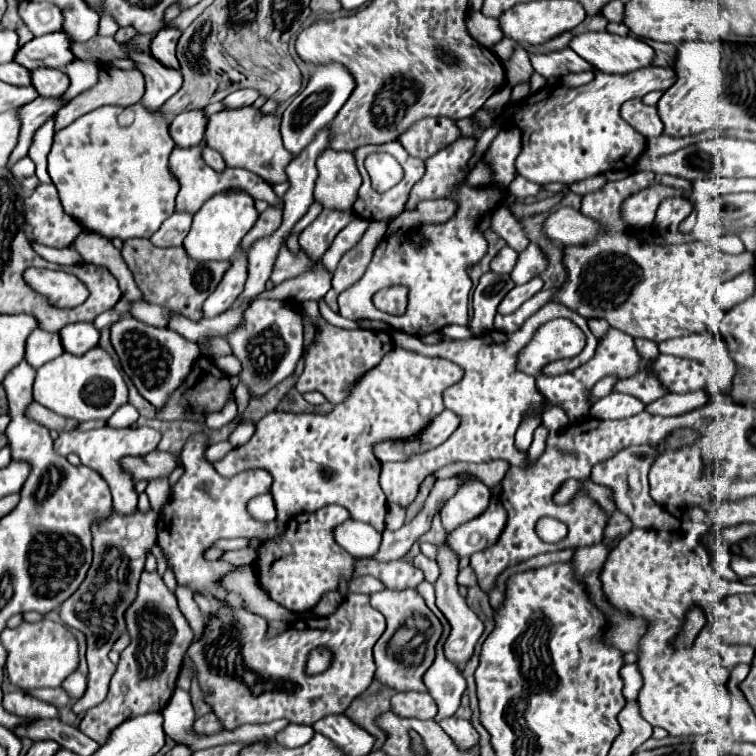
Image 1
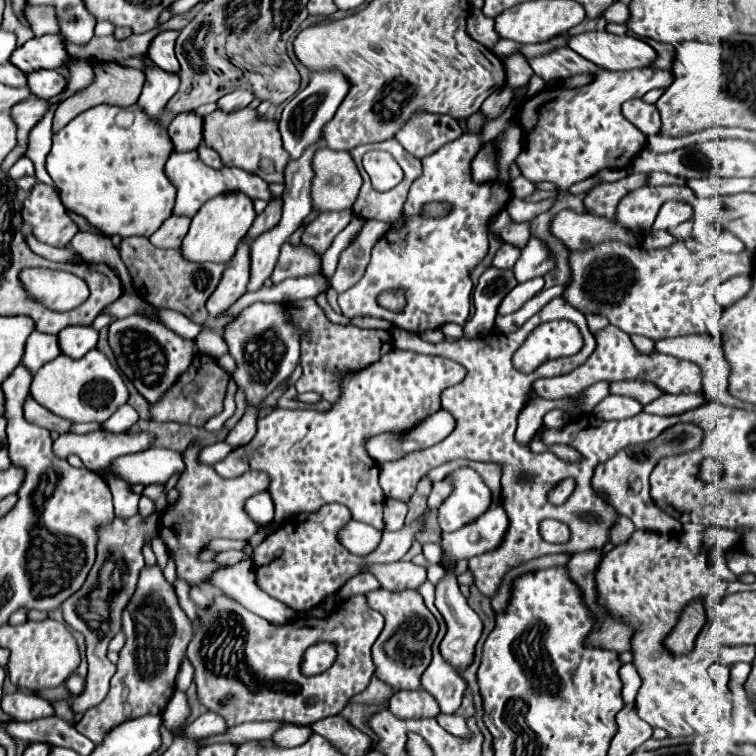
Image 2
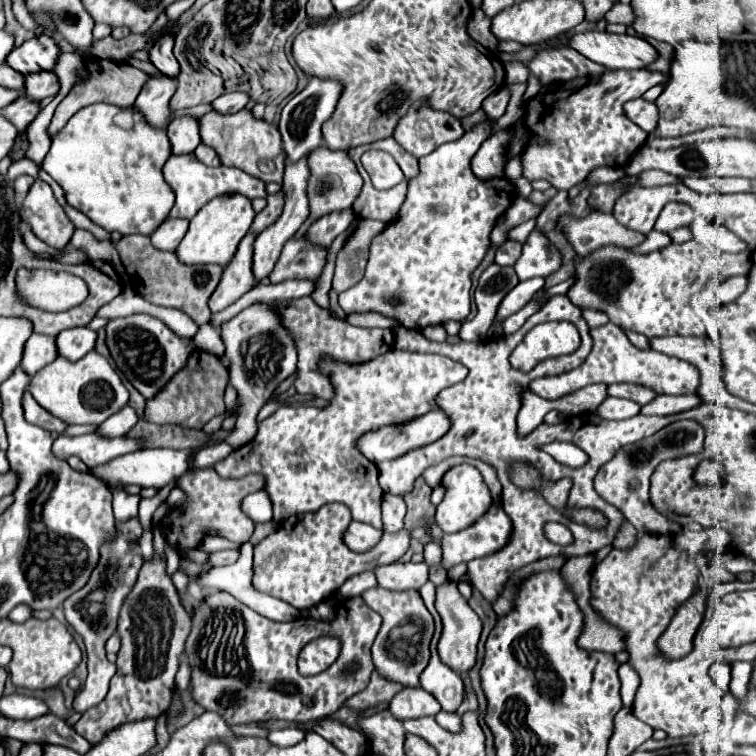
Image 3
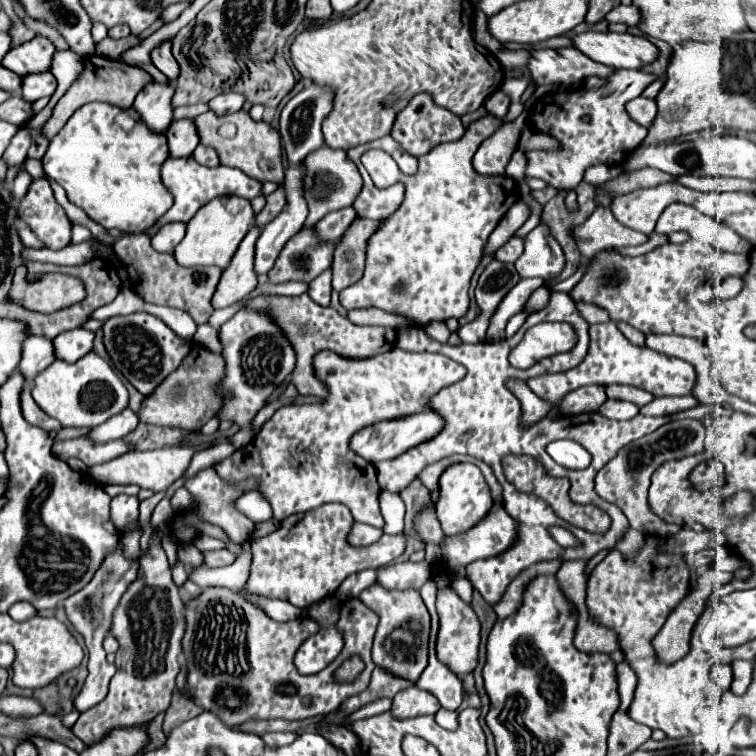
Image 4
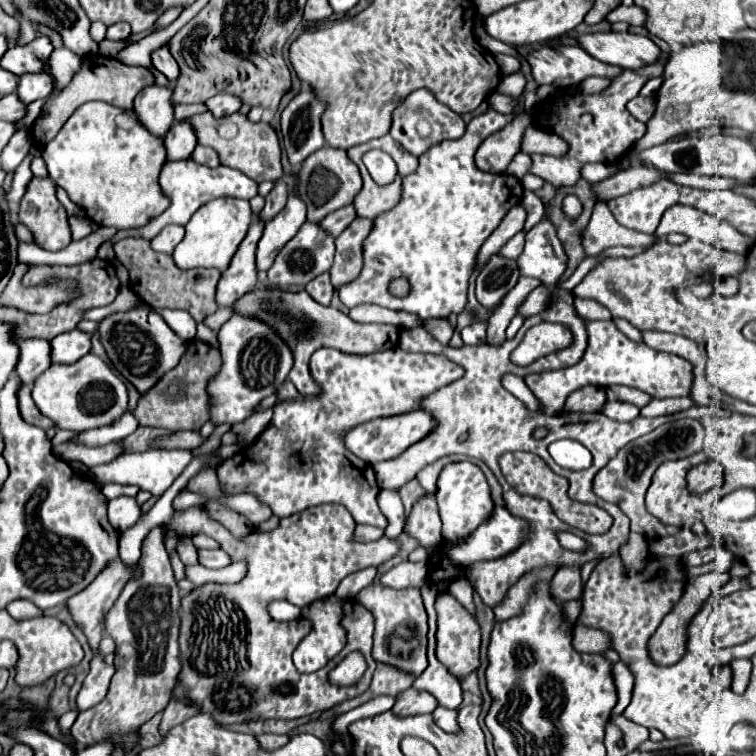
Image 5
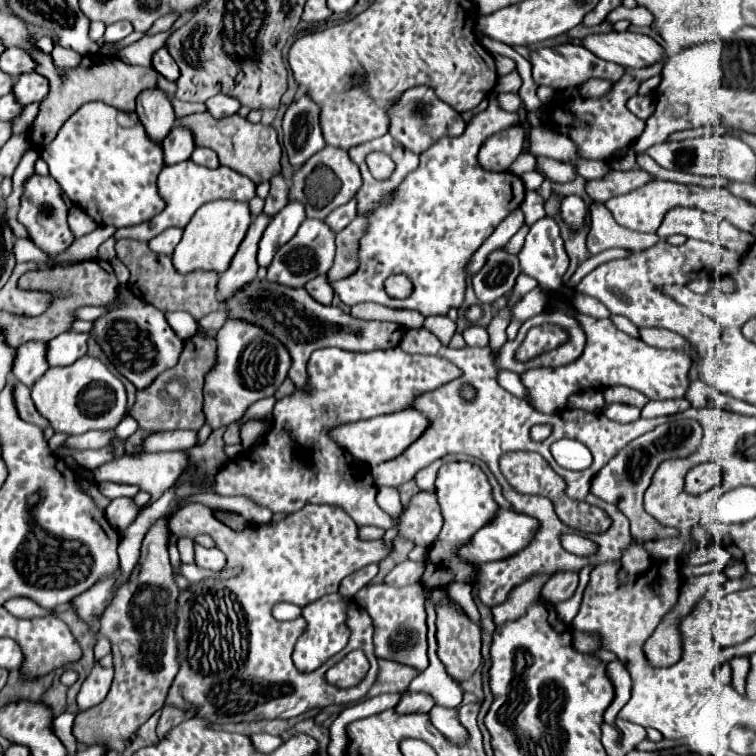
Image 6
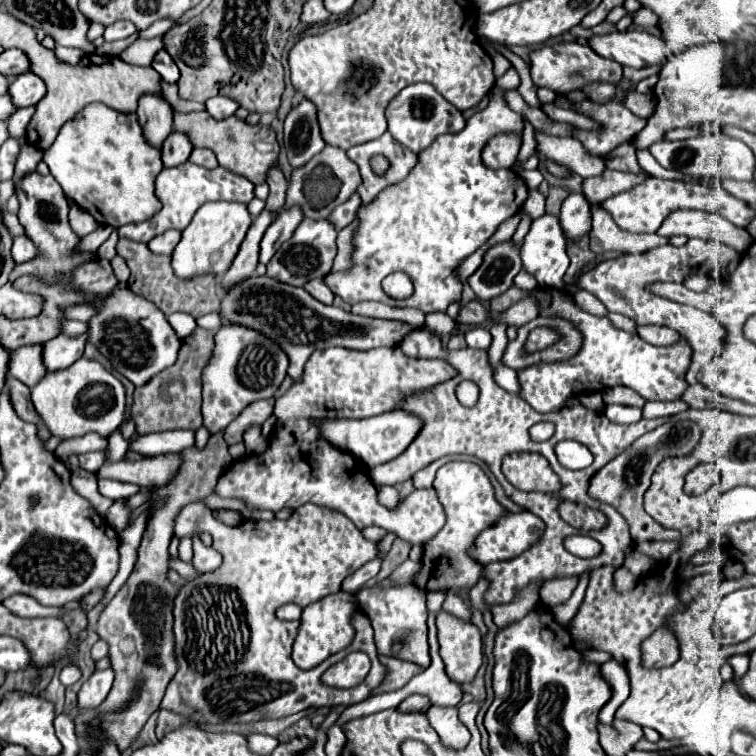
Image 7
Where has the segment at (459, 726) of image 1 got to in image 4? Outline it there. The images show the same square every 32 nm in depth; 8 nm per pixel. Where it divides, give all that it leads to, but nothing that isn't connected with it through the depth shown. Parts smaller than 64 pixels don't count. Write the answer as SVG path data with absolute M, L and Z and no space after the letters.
M440 708L436 714L436 724L446 728L446 730L456 730L458 728L458 712L452 712L452 710L446 710L446 708Z

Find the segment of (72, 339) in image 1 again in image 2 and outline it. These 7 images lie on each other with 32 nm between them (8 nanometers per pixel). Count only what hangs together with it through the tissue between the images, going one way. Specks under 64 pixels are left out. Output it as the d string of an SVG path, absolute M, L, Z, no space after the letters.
M74 326L74 328L64 328L58 334L58 346L62 354L78 360L92 348L96 348L98 332L90 326Z

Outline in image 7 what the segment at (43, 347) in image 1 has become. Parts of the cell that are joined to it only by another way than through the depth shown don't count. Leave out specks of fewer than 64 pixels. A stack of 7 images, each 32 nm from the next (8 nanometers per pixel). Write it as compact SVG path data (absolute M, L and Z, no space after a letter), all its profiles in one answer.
M32 344L14 350L10 354L8 374L24 382L28 388L34 388L46 376L46 368L40 360L40 352L42 352L42 344Z

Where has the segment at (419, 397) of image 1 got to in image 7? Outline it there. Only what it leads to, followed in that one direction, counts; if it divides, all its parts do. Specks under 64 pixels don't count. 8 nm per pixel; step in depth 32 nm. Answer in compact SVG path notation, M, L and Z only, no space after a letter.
M396 346L396 348L372 348L372 350L366 350L366 352L348 350L348 348L316 350L316 352L308 358L308 362L306 362L306 366L304 366L302 378L300 378L298 382L294 382L294 384L290 386L290 390L288 390L284 396L280 396L280 398L276 400L274 416L278 418L278 422L276 422L276 428L278 428L278 430L276 430L276 436L272 436L272 440L270 440L270 450L266 450L264 454L246 456L244 460L236 462L230 472L222 474L222 476L220 476L220 482L218 482L218 486L216 486L218 496L242 500L242 502L244 502L248 508L252 508L252 510L274 510L274 512L278 512L278 510L282 510L282 508L298 508L298 506L302 506L302 504L306 504L306 502L312 502L312 504L316 504L316 506L324 506L324 508L342 512L342 514L344 514L346 518L350 518L352 522L360 522L360 524L358 524L360 528L366 528L366 526L382 526L382 528L394 532L398 537L410 542L412 545L423 545L430 538L434 537L438 533L438 530L441 530L442 526L446 524L446 514L444 514L444 508L442 508L442 504L440 504L440 500L438 500L438 496L436 496L436 490L434 490L434 488L416 489L406 499L400 500L396 508L386 508L386 506L382 506L382 504L378 502L378 490L370 484L370 474L368 474L368 470L364 470L362 464L360 464L356 458L352 458L348 452L338 450L334 444L330 444L326 438L322 438L322 434L318 432L318 428L316 428L314 424L310 424L310 418L368 418L368 416L376 416L376 414L382 414L382 412L390 412L390 410L396 408L396 404L398 404L404 396L408 396L408 394L412 394L412 392L416 392L416 390L420 390L420 388L430 388L430 386L434 386L434 384L438 384L438 382L444 382L444 380L448 380L448 378L452 378L452 376L456 376L456 370L454 370L448 362L442 362L442 360L406 358L404 354L400 354L400 348L398 348L398 346Z

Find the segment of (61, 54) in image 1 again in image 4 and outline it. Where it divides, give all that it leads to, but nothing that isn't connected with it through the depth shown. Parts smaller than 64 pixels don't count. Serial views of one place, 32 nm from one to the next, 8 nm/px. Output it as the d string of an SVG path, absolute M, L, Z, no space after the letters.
M36 36L34 40L10 48L8 56L4 56L2 66L10 68L18 76L26 76L32 72L50 70L50 60L54 54L54 44L46 36Z

